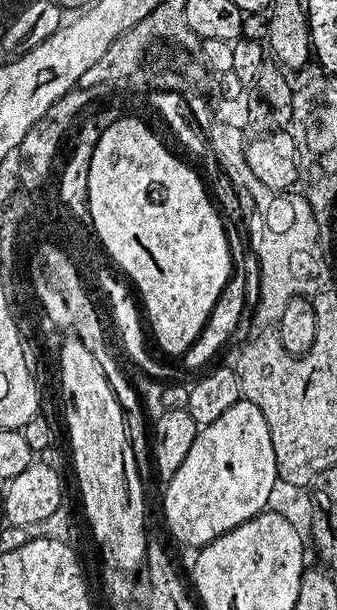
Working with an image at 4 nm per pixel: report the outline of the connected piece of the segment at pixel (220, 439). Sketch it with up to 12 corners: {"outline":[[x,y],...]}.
{"outline":[[236,402],[167,479],[184,546],[265,513],[278,486],[266,416]]}

